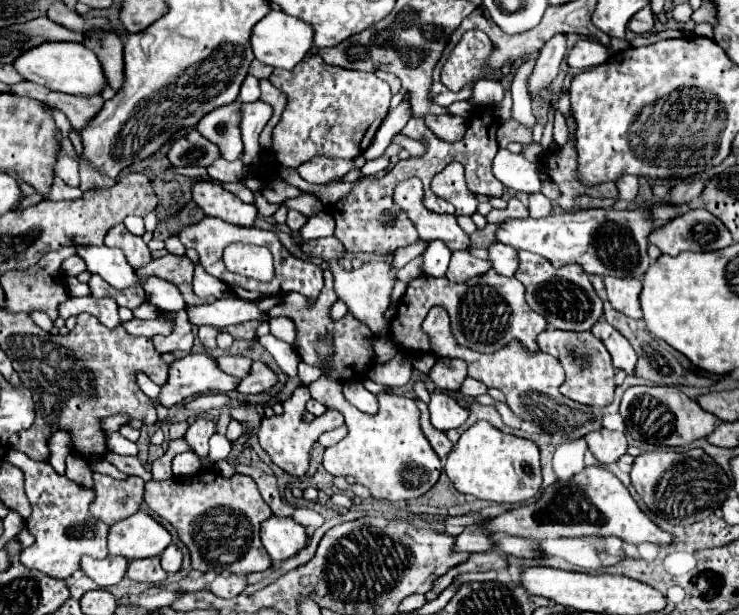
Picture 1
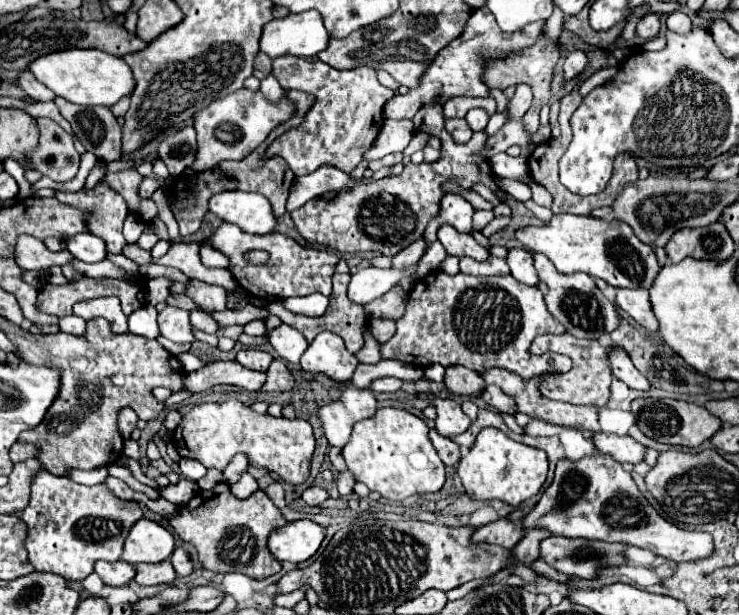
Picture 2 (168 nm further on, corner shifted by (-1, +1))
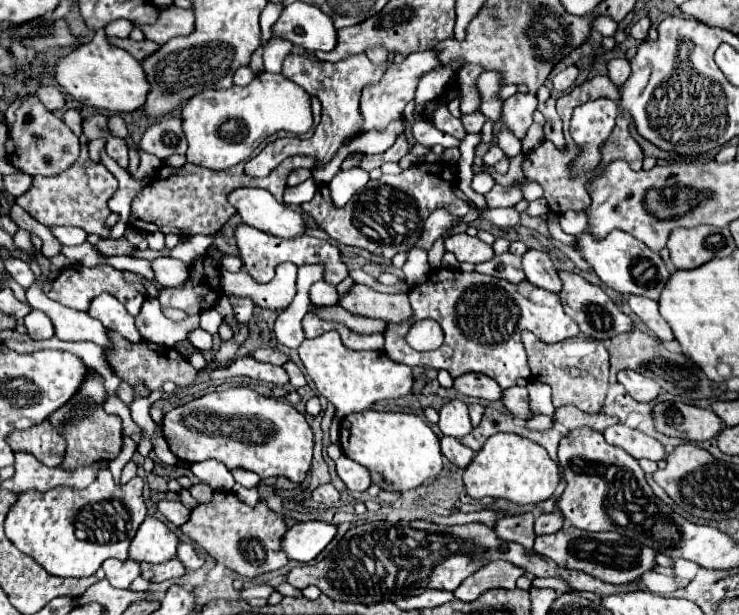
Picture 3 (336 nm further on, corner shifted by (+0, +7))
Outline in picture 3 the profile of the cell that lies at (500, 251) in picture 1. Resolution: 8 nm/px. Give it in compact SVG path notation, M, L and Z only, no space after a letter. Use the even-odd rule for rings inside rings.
M529 249L523 255L523 271L525 271L529 283L533 283L541 289L553 291L553 293L561 293L561 277L559 277L557 269L553 267L549 253Z

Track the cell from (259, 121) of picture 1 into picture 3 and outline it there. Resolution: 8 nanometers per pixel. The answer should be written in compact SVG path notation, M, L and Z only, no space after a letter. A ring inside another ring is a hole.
M271 37L269 43L265 45L265 51L263 51L265 71L269 71L269 73L281 73L281 63L291 53L291 49L293 49L293 43L289 39Z

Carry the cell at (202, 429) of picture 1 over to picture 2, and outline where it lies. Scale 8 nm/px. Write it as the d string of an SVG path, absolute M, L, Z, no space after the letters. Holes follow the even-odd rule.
M236 399L192 407L174 429L172 439L180 457L198 459L204 467L216 467L224 471L236 453L246 453L250 457L250 465L274 471L292 485L304 483L308 479L310 459L316 447L314 429L308 421L258 415Z

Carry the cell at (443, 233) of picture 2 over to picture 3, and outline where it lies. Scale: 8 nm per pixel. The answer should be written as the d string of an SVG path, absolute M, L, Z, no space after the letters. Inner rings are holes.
M467 233L461 235L451 235L445 239L445 249L451 251L461 263L483 263L493 259L493 249L491 245L479 241L477 237L469 237Z

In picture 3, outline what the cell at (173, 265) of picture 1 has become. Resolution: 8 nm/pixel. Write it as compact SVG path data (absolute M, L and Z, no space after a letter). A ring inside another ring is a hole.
M69 265L67 269L63 269L59 273L59 277L55 279L55 287L53 291L49 291L49 297L65 307L71 307L71 309L77 309L77 311L89 311L89 303L99 297L101 293L111 293L113 297L117 297L131 315L137 315L143 301L147 299L147 291L141 283L129 283L125 281L123 273L109 267L109 265L97 265L97 267L77 267L77 265Z

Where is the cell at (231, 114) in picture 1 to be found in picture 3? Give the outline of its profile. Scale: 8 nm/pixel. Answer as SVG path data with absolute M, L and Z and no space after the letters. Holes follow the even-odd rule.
M263 71L245 87L233 85L223 91L205 89L197 93L181 109L181 125L189 143L187 161L221 171L247 161L255 149L277 131L307 133L313 125L311 97L281 73Z

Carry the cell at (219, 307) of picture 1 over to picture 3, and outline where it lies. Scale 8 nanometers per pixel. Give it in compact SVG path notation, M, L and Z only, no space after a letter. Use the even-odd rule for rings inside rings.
M147 298L139 315L135 317L135 325L147 341L165 347L175 347L177 343L185 341L193 329L199 327L199 315L191 315L183 321L172 321L162 313L157 298Z

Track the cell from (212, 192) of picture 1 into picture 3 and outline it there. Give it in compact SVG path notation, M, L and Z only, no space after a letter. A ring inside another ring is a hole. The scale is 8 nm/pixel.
M235 189L229 195L229 203L243 217L245 225L275 237L293 239L305 233L305 219L299 211L279 203L265 189Z

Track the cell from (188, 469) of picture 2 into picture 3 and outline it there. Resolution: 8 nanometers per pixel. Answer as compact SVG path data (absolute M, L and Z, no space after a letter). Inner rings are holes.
M209 459L209 461L201 461L201 463L191 463L189 465L193 475L207 483L213 491L231 491L235 485L235 479L231 475L231 471L217 459Z

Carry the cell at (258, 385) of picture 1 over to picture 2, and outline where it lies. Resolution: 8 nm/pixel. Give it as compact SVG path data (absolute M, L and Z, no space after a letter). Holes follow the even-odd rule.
M274 359L274 363L270 363L270 367L266 371L266 383L262 385L262 391L280 393L280 391L290 391L292 387L294 387L292 371L286 367L284 361Z

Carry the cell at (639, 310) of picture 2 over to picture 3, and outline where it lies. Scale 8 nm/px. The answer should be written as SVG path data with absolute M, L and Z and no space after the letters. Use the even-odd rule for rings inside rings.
M631 295L629 297L629 307L633 309L633 313L661 339L661 341L673 341L673 331L667 325L667 321L659 315L659 305L657 301L651 301L647 297L639 297L639 295Z

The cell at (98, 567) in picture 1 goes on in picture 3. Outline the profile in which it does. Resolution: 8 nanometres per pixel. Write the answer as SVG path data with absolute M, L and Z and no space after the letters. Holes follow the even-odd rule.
M107 559L103 563L103 571L107 575L107 581L117 589L129 589L133 579L141 575L141 567L133 559L125 559L125 561Z

